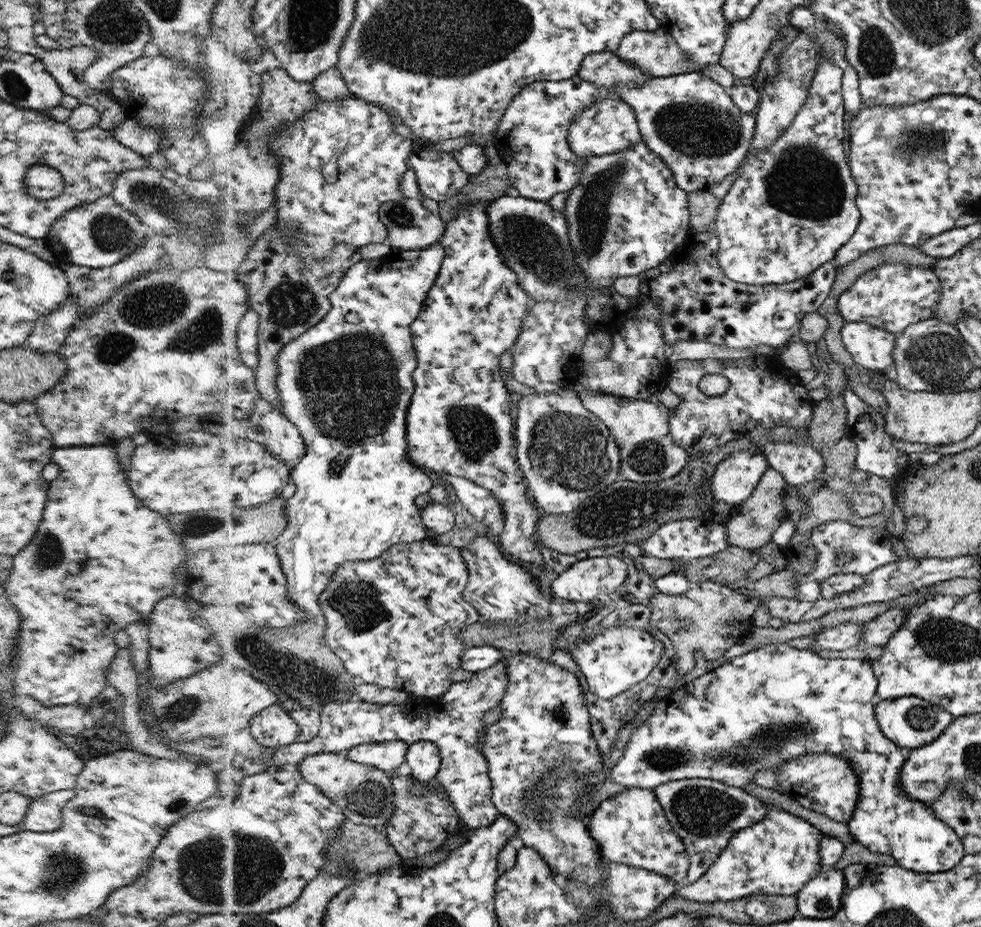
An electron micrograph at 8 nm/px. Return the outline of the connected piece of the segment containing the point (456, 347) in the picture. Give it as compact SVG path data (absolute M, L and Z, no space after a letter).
M477 200L476 203L466 206L452 222L449 223L447 233L443 238L444 248L447 250L447 257L445 258L443 269L441 270L439 279L434 285L434 288L428 295L428 302L426 310L413 325L413 334L415 335L415 344L419 352L419 369L415 373L415 381L417 389L415 397L413 398L411 408L408 413L408 441L411 444L411 460L415 462L420 468L425 471L432 471L434 473L450 473L454 476L461 476L472 479L472 482L478 483L480 486L487 488L500 501L500 506L503 506L503 513L505 516L504 528L501 533L501 541L504 545L506 554L511 554L526 560L526 562L534 562L536 566L546 568L549 564L544 563L544 557L532 553L536 552L536 538L539 537L537 533L538 514L534 510L534 506L528 502L526 498L526 484L522 480L522 476L518 474L518 461L514 460L512 456L512 416L510 416L510 392L504 386L504 380L500 376L500 360L507 350L511 350L514 342L518 341L518 334L522 330L522 318L526 314L526 310L530 308L530 297L527 291L519 285L518 274L506 265L503 261L502 254L499 253L499 247L495 245L494 238L491 237L490 229L490 214L487 213L487 208L493 203L493 200Z

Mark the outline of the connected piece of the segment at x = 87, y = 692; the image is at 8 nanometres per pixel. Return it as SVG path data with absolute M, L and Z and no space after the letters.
M90 445L85 447L55 447L52 451L51 462L58 464L60 473L50 482L49 494L43 512L42 522L36 529L32 540L13 557L13 569L10 578L3 585L8 600L18 609L21 616L21 627L17 642L16 660L13 662L15 696L26 695L38 700L44 706L82 705L87 713L89 704L106 688L108 665L112 662L119 649L114 641L114 633L125 629L136 621L147 621L156 603L165 596L172 595L178 582L176 569L186 562L187 554L182 539L173 533L170 521L159 512L144 506L136 498L127 479L127 472L117 459L117 450L112 445Z

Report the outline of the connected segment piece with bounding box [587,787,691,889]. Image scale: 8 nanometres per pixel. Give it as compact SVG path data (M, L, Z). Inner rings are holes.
M628 787L626 792L602 801L587 822L587 831L591 838L596 838L605 860L667 876L675 882L676 889L685 884L691 858L686 844L672 828L662 804L655 797L654 790Z

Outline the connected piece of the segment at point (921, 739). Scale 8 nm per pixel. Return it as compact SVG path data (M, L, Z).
M914 696L882 700L875 705L875 717L879 721L879 729L883 731L896 746L917 749L935 741L953 724L955 715L950 714L935 703Z

